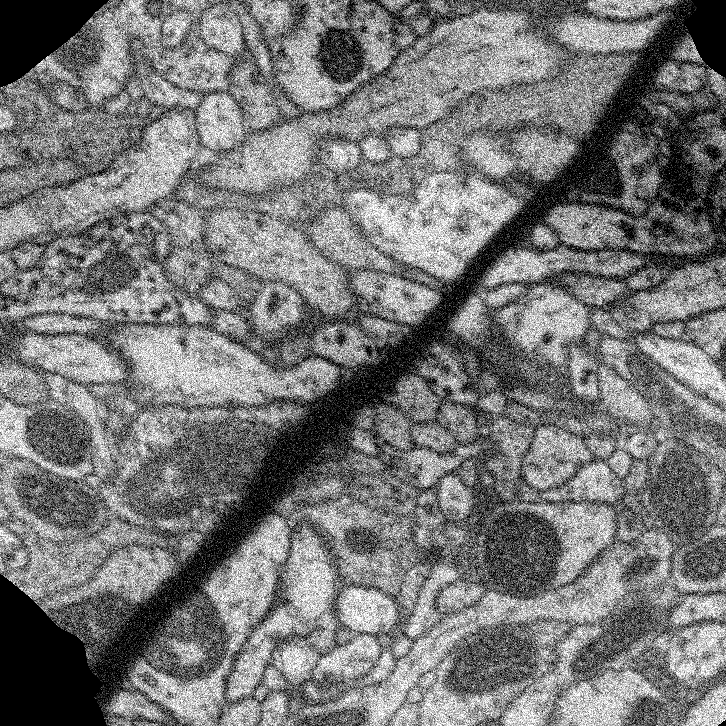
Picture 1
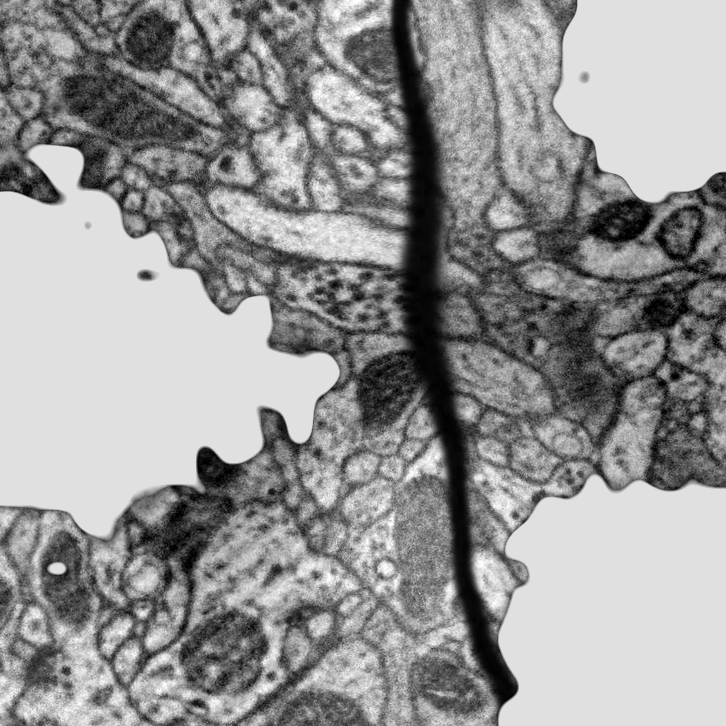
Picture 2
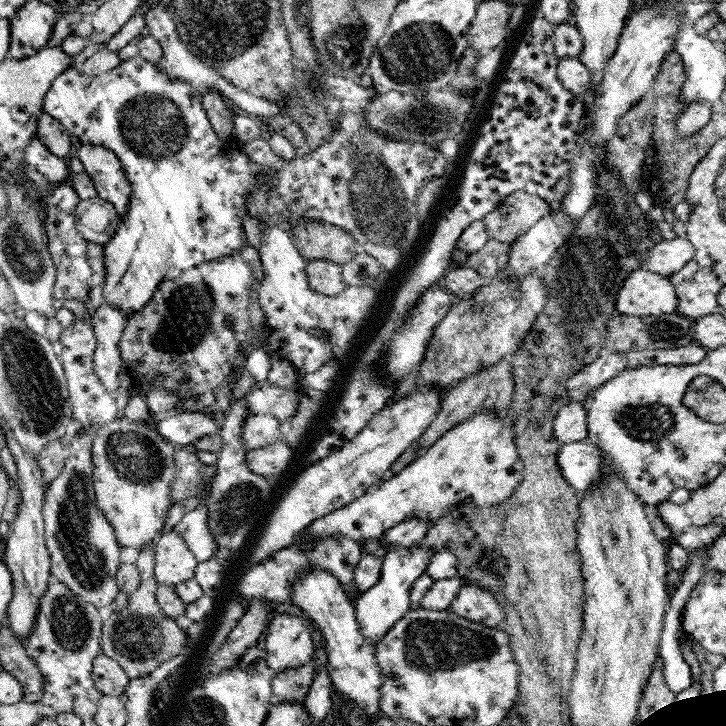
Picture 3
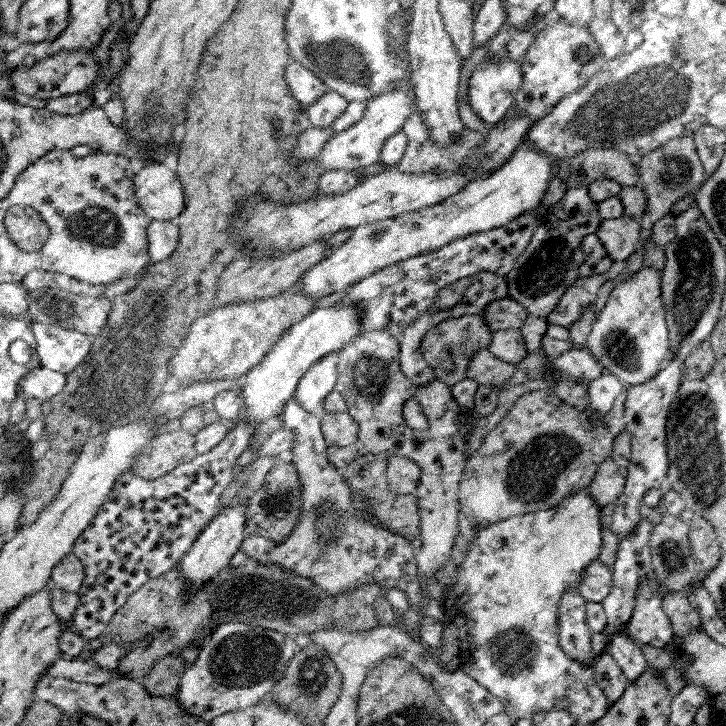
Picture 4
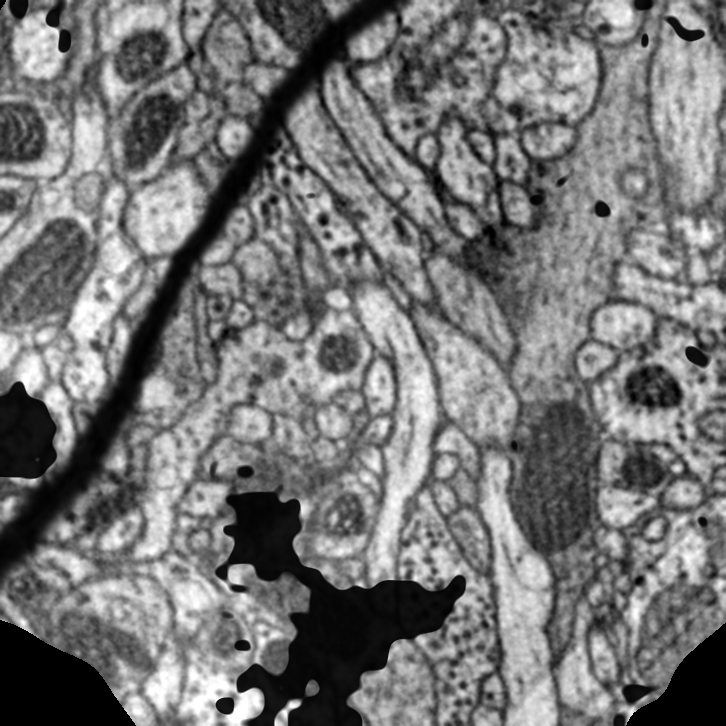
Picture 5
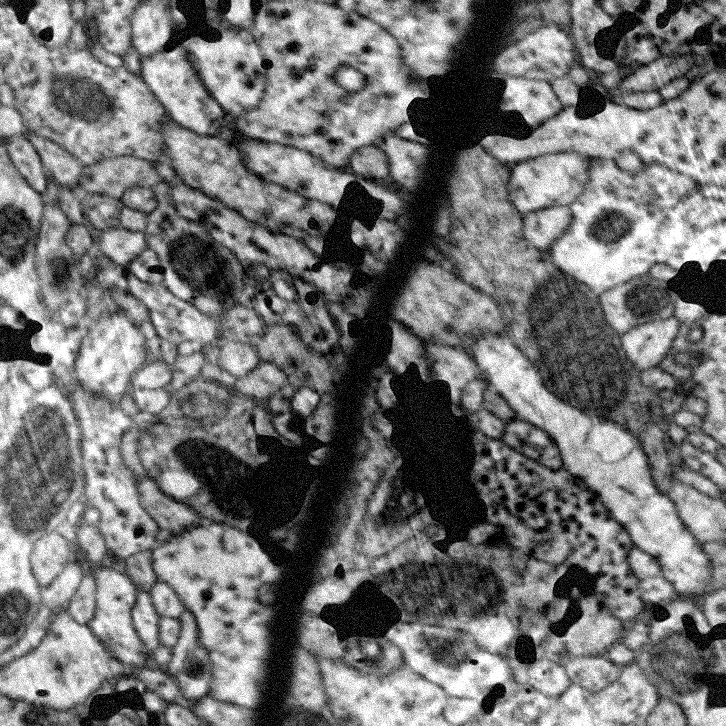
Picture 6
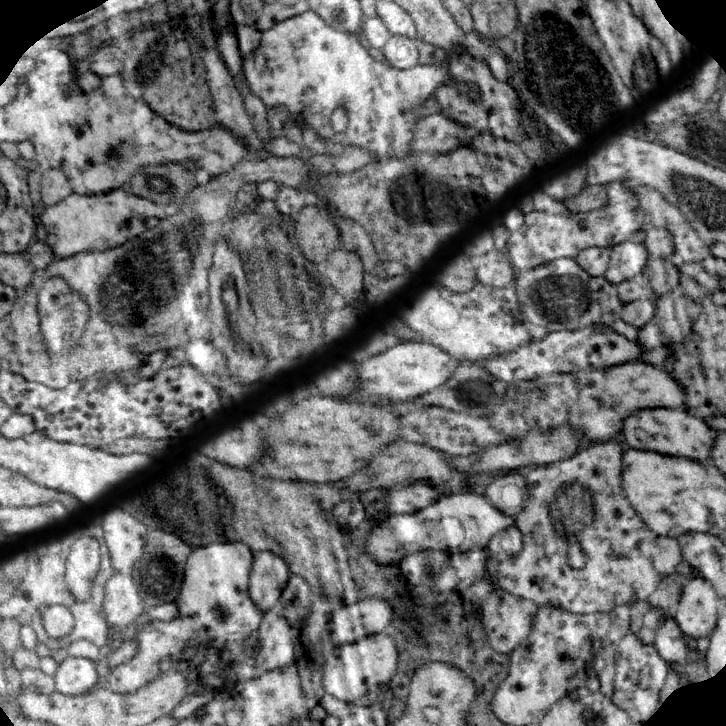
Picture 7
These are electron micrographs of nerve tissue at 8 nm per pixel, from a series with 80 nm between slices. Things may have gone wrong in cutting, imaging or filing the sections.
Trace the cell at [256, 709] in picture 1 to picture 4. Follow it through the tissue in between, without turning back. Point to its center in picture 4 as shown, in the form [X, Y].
[609, 676]

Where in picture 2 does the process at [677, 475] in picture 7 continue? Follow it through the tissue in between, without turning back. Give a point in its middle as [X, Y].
[249, 105]

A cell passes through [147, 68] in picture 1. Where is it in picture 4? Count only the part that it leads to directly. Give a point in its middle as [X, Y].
[42, 383]

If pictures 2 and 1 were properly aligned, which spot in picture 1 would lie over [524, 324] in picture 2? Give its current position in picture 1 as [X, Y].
[306, 190]

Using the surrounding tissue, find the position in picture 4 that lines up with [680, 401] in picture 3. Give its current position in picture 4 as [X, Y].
[56, 235]

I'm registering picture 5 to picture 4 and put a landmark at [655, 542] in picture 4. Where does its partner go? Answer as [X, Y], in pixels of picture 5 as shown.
[45, 377]

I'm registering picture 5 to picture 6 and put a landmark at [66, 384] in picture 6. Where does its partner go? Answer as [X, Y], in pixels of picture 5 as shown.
[104, 220]

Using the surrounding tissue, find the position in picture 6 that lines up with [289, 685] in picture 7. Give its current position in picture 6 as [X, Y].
[596, 133]

